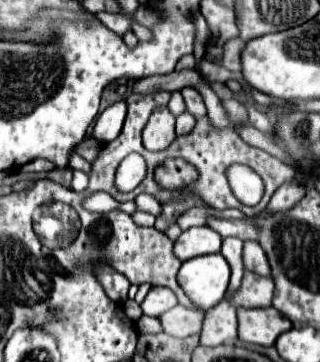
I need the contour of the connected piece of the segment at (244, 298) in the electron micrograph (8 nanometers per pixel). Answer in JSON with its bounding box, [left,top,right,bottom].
[231,270,275,308]

